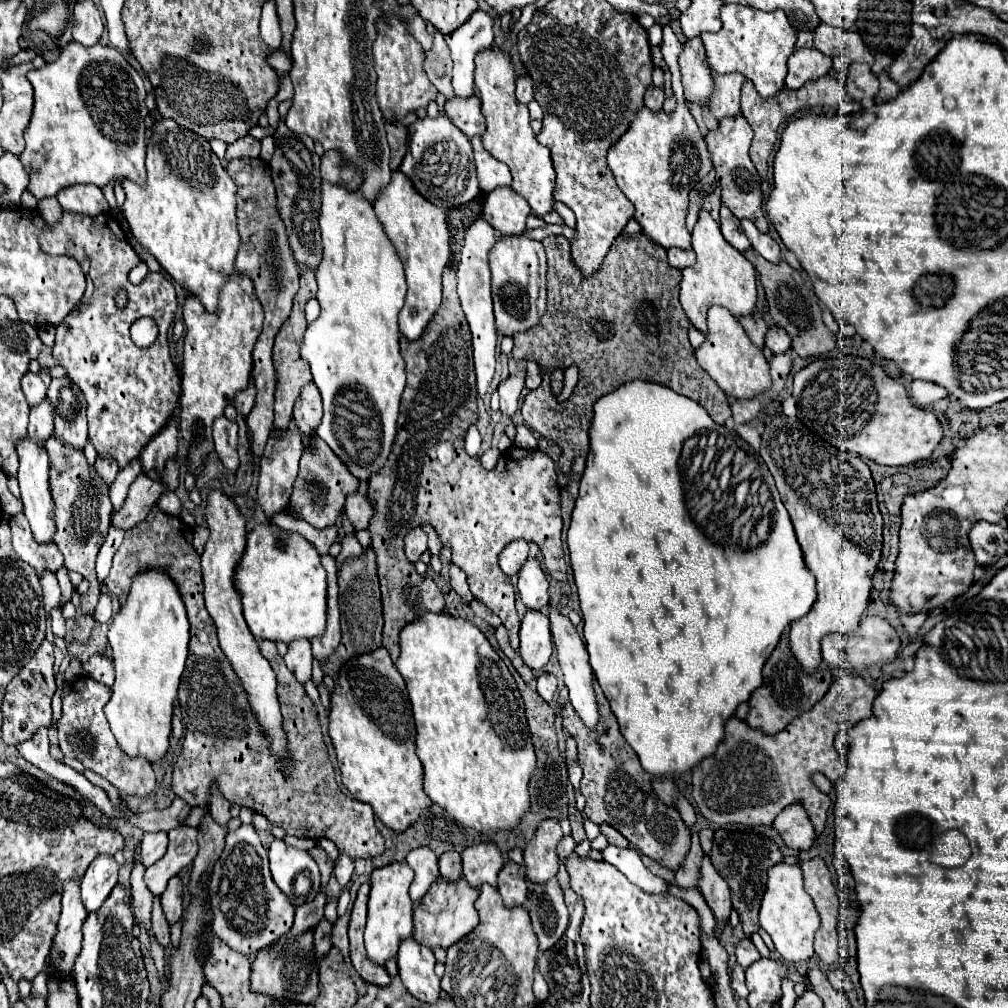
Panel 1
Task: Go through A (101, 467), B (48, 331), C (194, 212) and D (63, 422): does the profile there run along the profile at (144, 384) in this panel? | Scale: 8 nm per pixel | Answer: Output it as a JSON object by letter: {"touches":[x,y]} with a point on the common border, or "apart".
{"A":{"touches":[110,457]},"B":{"touches":[54,336]},"C":{"touches":[168,278]},"D":{"touches":[85,401]}}

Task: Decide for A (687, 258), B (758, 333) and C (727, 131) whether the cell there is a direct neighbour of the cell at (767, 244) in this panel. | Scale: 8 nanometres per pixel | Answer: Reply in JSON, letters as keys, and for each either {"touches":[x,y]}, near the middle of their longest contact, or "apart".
{"A":"apart","B":"apart","C":{"touches":[755,225]}}

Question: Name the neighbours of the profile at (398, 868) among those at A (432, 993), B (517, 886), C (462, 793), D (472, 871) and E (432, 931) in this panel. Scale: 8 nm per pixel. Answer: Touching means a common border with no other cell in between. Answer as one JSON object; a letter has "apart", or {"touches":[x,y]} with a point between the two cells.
{"A":{"touches":[400,943]},"B":"apart","C":"apart","D":"apart","E":{"touches":[413,921]}}

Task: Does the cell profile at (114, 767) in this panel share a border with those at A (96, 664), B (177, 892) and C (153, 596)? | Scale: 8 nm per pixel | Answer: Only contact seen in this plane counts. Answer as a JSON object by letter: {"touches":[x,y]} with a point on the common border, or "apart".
{"A":{"touches":[97,680]},"B":"apart","C":{"touches":[115,738]}}

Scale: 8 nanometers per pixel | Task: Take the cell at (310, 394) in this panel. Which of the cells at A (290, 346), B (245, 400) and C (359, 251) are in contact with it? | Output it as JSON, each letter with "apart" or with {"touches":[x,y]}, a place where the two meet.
{"A":{"touches":[297,398]},"B":"apart","C":{"touches":[322,404]}}

